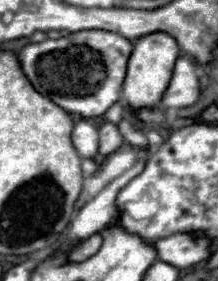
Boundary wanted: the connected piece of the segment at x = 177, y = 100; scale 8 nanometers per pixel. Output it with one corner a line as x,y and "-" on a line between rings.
179,56
173,68
171,82
159,102
161,108
185,108
193,106
201,94
197,66
191,58

